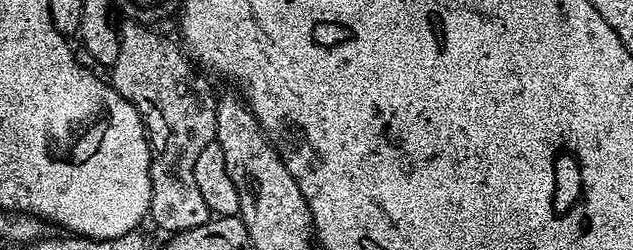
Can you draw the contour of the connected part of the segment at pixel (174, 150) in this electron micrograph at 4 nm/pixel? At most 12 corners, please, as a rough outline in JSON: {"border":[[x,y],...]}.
{"border":[[125,20],[111,83],[149,134],[149,216],[211,218],[195,161],[218,97],[176,39]]}

